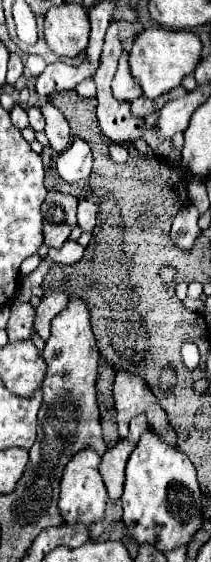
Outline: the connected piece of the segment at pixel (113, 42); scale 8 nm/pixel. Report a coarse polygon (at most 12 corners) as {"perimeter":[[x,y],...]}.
{"perimeter":[[117,24],[105,36],[97,84],[97,118],[113,142],[143,138],[159,158],[175,150],[155,126],[115,100],[111,80],[121,56]]}

